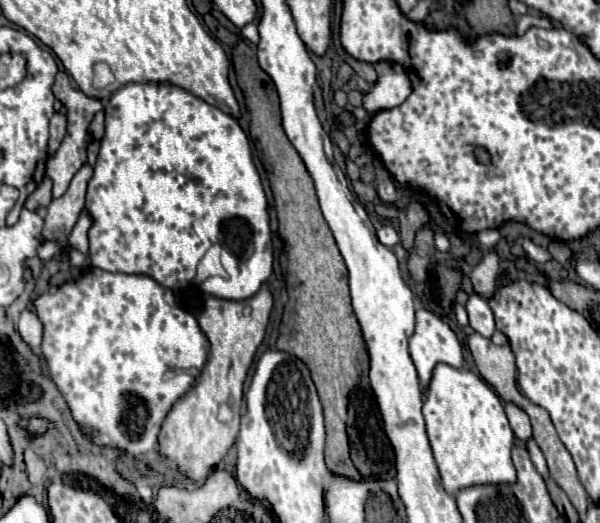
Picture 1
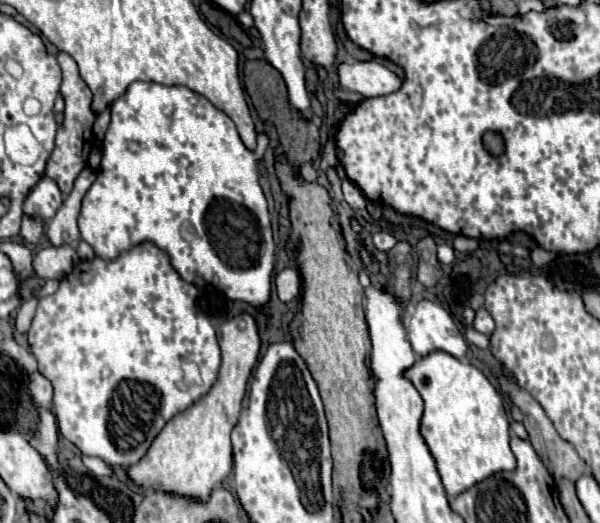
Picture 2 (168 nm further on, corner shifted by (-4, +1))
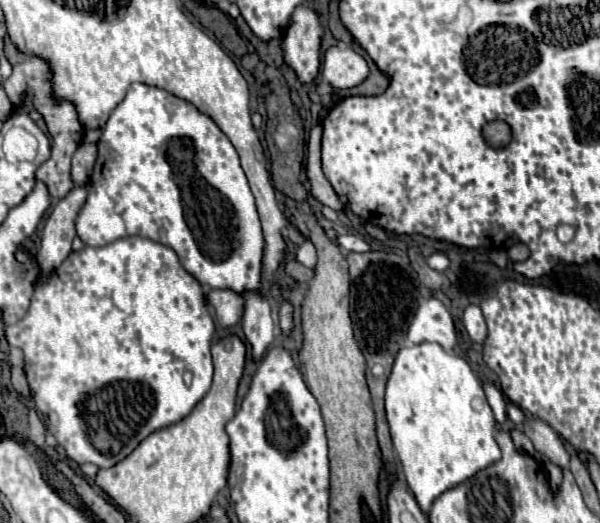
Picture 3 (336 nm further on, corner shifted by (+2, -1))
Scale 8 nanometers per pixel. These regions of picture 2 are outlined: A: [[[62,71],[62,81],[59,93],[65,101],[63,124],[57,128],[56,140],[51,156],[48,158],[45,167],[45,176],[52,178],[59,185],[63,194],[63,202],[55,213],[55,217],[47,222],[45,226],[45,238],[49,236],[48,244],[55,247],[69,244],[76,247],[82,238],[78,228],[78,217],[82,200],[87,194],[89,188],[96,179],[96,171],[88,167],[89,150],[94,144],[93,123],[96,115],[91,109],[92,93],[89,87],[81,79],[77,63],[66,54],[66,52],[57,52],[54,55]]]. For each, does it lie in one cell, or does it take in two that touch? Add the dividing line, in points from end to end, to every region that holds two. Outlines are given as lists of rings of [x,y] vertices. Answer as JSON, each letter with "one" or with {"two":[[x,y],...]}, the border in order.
{"A":{"two":[[87,167],[74,179],[70,192],[64,197]]}}

